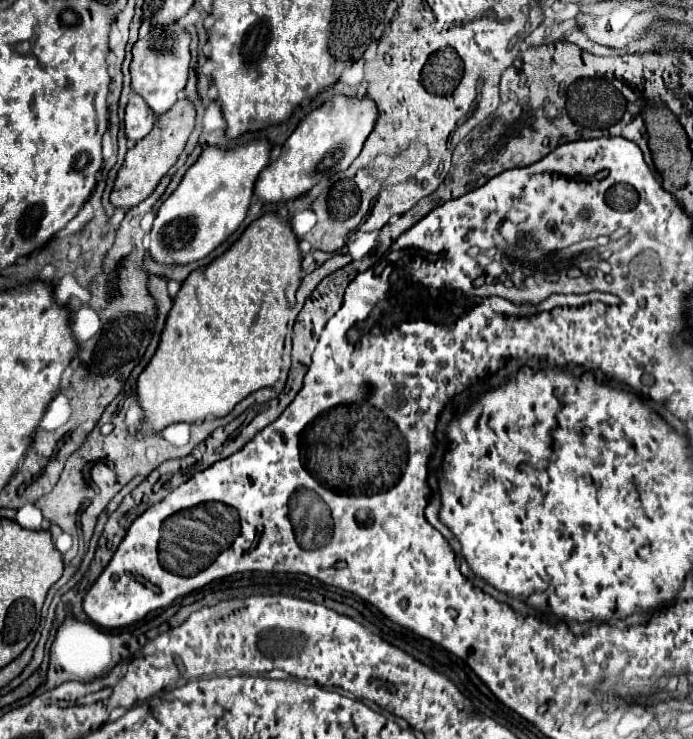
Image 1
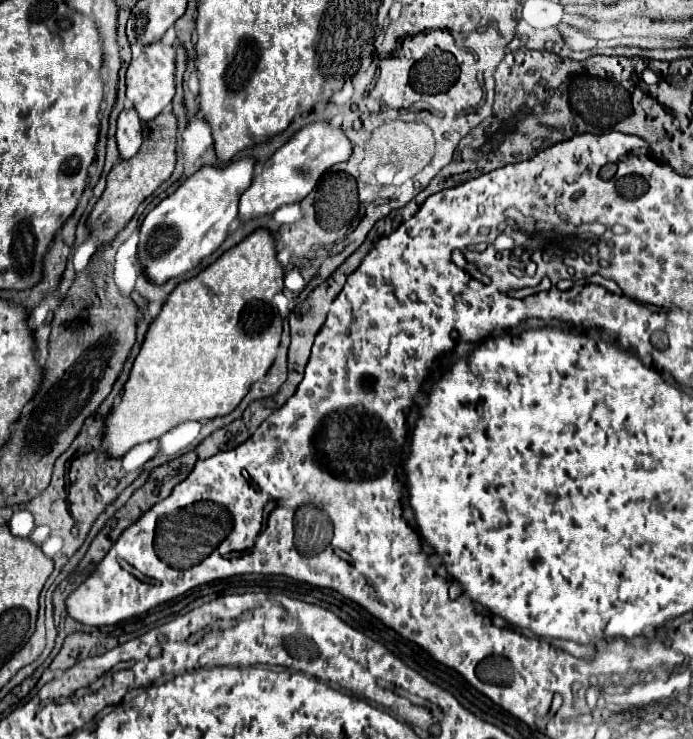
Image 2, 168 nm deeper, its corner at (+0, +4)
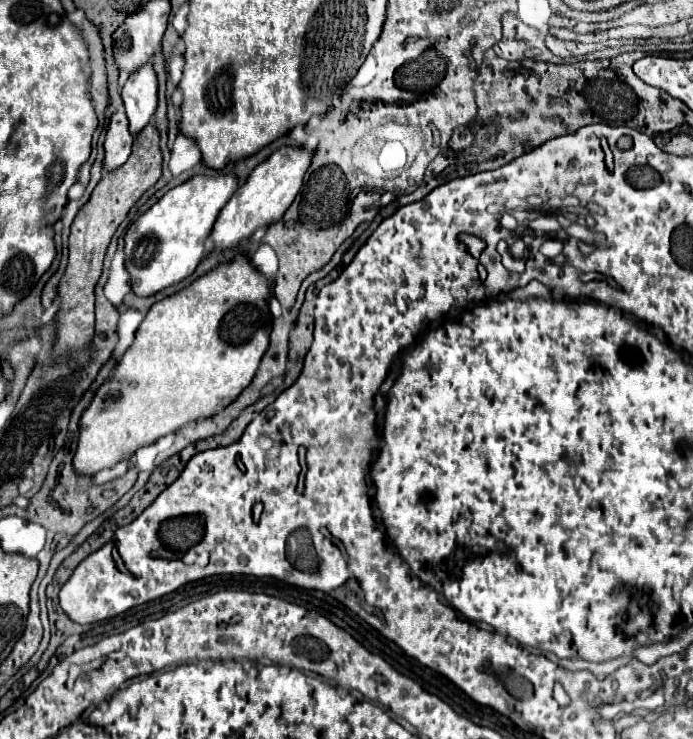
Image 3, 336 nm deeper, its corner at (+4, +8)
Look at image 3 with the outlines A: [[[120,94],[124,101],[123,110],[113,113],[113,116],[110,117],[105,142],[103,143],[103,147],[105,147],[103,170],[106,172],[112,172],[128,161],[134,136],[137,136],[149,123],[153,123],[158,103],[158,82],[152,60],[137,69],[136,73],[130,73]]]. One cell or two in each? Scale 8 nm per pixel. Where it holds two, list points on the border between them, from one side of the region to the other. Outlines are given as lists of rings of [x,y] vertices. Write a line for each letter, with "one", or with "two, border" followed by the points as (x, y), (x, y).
A: two, border (122, 110), (126, 114), (128, 130), (134, 135)

